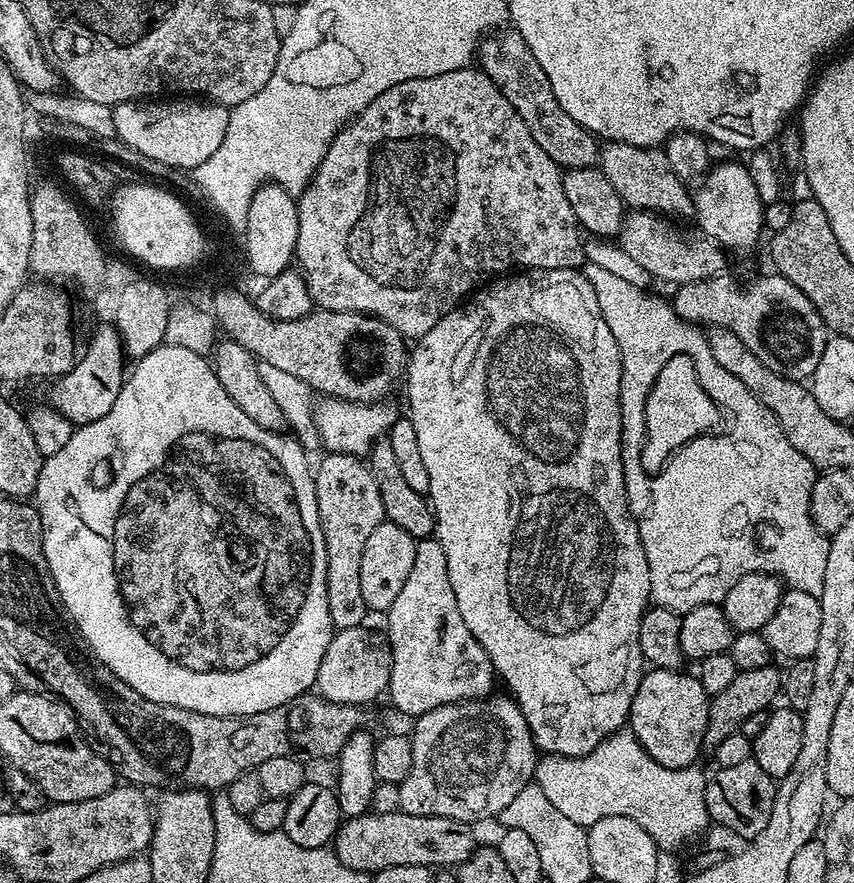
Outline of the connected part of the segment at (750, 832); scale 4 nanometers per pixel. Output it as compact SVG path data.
M754 759L741 762L738 766L717 767L715 771L716 773L708 776L706 786L706 810L709 821L713 825L721 824L726 831L733 832L736 836L744 836L743 838L751 838L766 830L766 822L770 822L770 814L774 806L777 781L772 780L770 774L766 774L766 770L762 770L762 766L758 766L758 762Z

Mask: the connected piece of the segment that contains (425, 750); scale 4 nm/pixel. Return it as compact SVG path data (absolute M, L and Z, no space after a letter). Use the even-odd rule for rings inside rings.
M489 695L487 698L477 698L475 700L462 700L459 704L447 704L446 706L438 706L434 710L424 712L420 716L415 717L414 724L416 729L410 732L412 737L412 745L414 746L414 766L410 766L410 774L398 786L400 792L399 811L406 814L418 814L419 816L441 816L442 818L454 818L465 822L477 822L476 820L488 820L499 817L500 812L506 809L517 797L518 792L527 784L533 783L536 774L536 762L538 759L538 749L536 741L532 736L532 725L529 717L526 715L525 709L519 708L516 701L507 695L496 696ZM492 716L504 716L504 724L500 720L495 720Z

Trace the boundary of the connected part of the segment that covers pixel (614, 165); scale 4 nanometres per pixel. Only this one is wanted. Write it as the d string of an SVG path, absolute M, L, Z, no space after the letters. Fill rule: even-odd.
M608 142L600 149L598 167L610 178L614 190L623 198L625 205L632 210L643 210L663 214L668 218L691 217L694 200L683 180L674 172L663 147L643 148L630 146L626 142Z

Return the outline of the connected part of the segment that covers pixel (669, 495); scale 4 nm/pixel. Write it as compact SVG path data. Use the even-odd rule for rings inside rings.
M585 263L582 271L594 286L602 318L606 318L610 334L614 334L614 342L618 342L620 400L640 400L642 408L644 392L648 392L656 368L660 368L672 352L680 352L696 356L696 368L704 372L708 392L712 392L720 404L728 404L732 412L740 412L740 416L736 416L736 432L732 432L728 440L700 440L700 444L692 444L692 448L688 448L688 452L668 468L668 476L660 476L660 480L644 480L644 476L640 476L640 463L624 464L628 509L636 520L646 550L646 562L650 562L651 603L681 614L694 606L720 604L738 578L755 572L771 572L779 576L789 589L805 591L819 598L822 578L826 578L829 537L821 532L808 513L810 494L818 475L816 467L808 461L806 454L790 446L790 438L786 438L774 413L762 406L762 402L758 402L758 398L754 398L754 394L750 394L734 374L722 370L714 354L710 354L707 335L697 325L682 320L667 299L663 300L648 288L639 288L602 270L602 266Z

